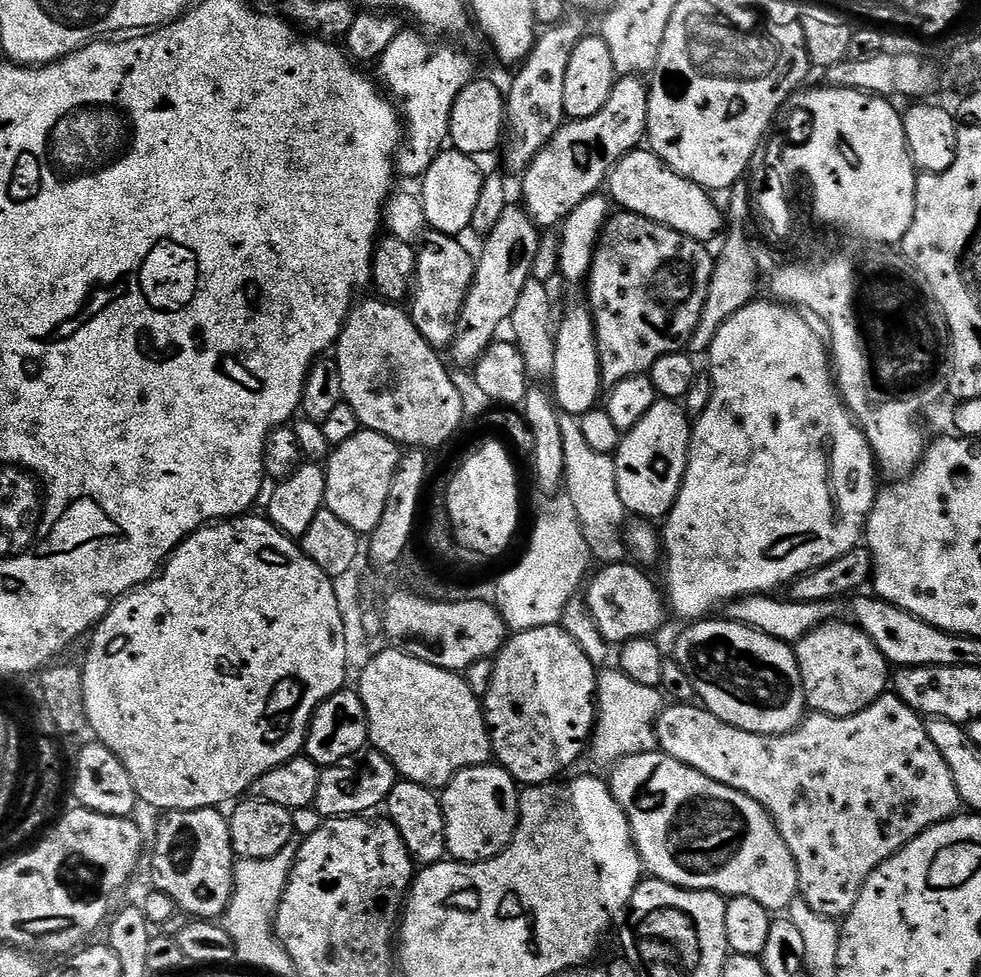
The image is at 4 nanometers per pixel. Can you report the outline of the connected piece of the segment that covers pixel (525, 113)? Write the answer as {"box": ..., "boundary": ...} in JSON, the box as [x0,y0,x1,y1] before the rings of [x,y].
{"box":[504,15,586,174],"boundary":[[[569,15],[558,24],[545,27],[537,35],[536,44],[532,47],[531,54],[517,69],[518,74],[515,76],[510,90],[507,89],[505,99],[507,142],[504,146],[504,151],[506,150],[504,164],[516,174],[522,174],[528,168],[530,162],[546,146],[546,142],[550,142],[550,138],[554,138],[554,134],[566,122],[564,114],[566,70],[570,67],[570,58],[574,55],[574,46],[578,46],[580,39],[586,35],[586,28],[584,28],[583,22],[576,16],[579,15]]]}

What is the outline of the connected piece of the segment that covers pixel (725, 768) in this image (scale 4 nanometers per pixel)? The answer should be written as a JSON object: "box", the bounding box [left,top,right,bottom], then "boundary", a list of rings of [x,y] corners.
{"box":[654,694,962,922],"boundary":[[[895,694],[879,696],[874,703],[866,706],[866,710],[853,716],[827,716],[821,712],[812,712],[805,715],[796,729],[792,732],[783,732],[780,736],[763,736],[757,732],[747,732],[741,728],[735,728],[722,722],[722,718],[709,712],[707,708],[697,706],[692,702],[676,702],[665,707],[657,716],[654,727],[659,751],[706,774],[706,778],[710,778],[714,782],[722,782],[722,786],[730,786],[734,790],[754,798],[754,802],[758,802],[768,811],[778,834],[782,834],[786,846],[790,846],[790,854],[794,854],[800,883],[799,899],[804,900],[806,906],[810,906],[810,910],[814,910],[814,914],[822,914],[837,922],[843,921],[844,917],[850,914],[850,910],[854,910],[854,902],[858,902],[858,894],[862,890],[862,886],[870,878],[870,874],[874,874],[874,870],[878,866],[882,866],[882,862],[889,860],[894,853],[902,850],[928,828],[933,828],[935,824],[940,824],[944,820],[952,819],[962,808],[960,795],[954,786],[954,774],[950,774],[950,766],[946,766],[946,758],[942,758],[938,746],[934,746],[934,742],[930,742],[927,723],[919,712],[906,706],[906,702],[902,702]]]}

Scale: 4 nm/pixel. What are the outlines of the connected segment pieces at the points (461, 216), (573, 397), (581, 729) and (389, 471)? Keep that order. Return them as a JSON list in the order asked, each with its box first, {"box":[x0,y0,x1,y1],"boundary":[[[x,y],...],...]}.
[{"box":[419,150,485,237],"boundary":[[[445,150],[430,166],[422,178],[424,189],[419,189],[420,201],[428,219],[427,227],[434,232],[445,232],[447,236],[459,237],[460,232],[471,229],[471,218],[477,209],[478,196],[482,194],[485,177],[475,159],[455,150]]]},{"box":[551,303,602,418],"boundary":[[[587,303],[576,304],[573,308],[565,310],[561,320],[559,317],[551,383],[551,395],[557,409],[563,415],[581,418],[597,407],[596,399],[600,396],[600,388],[602,389],[600,359],[596,345],[596,327]]]},{"box":[482,624,598,786],"boundary":[[[551,624],[550,626],[542,626],[534,630],[517,632],[509,635],[508,639],[505,640],[503,648],[501,648],[494,657],[490,690],[482,698],[482,707],[484,709],[484,719],[492,737],[492,751],[494,753],[495,763],[499,765],[499,767],[506,769],[506,771],[516,779],[517,785],[531,786],[533,784],[546,784],[555,781],[557,777],[559,777],[556,776],[559,772],[566,771],[583,752],[585,755],[586,745],[589,743],[590,737],[595,729],[598,715],[598,701],[596,698],[597,679],[598,668],[591,664],[589,658],[586,658],[582,645],[580,645],[565,628],[561,627],[560,624]]]},{"box":[324,430,401,534],"boundary":[[[361,430],[358,434],[354,434],[354,438],[350,438],[350,442],[335,445],[326,461],[324,473],[326,507],[334,514],[338,514],[338,518],[342,518],[342,522],[346,522],[346,526],[350,526],[350,530],[361,534],[373,532],[378,526],[378,522],[382,522],[382,510],[386,510],[386,498],[390,498],[390,482],[394,482],[394,474],[396,467],[400,465],[401,455],[401,449],[396,442],[380,433],[367,430]]]}]

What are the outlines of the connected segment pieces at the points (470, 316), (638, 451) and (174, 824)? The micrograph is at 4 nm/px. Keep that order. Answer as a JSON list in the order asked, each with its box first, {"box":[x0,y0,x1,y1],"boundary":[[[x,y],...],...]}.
[{"box":[450,206,541,369],"boundary":[[[505,206],[500,210],[492,231],[483,237],[484,249],[480,256],[478,252],[476,273],[464,305],[460,307],[460,320],[456,323],[456,333],[450,349],[452,360],[458,367],[475,369],[485,350],[497,343],[496,331],[511,321],[514,306],[518,306],[518,297],[522,294],[522,286],[533,279],[532,267],[541,239],[541,229],[529,218],[528,211],[523,206]]]},{"box":[614,398,692,517],"boundary":[[[665,398],[657,399],[645,416],[619,437],[614,451],[618,494],[633,517],[667,517],[684,477],[691,441],[692,424],[688,413],[675,399]]]},{"box":[152,808,237,921],"boundary":[[[203,808],[185,812],[169,812],[163,817],[156,832],[156,845],[152,848],[152,885],[157,892],[166,894],[176,903],[177,909],[193,918],[215,921],[223,917],[232,897],[232,883],[237,857],[230,842],[228,816],[220,808]]]}]

